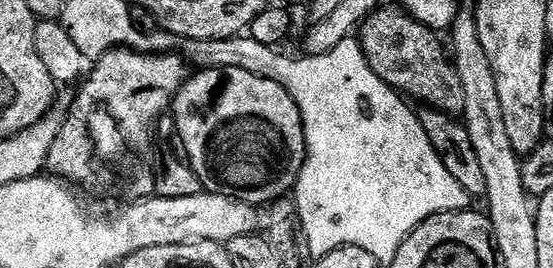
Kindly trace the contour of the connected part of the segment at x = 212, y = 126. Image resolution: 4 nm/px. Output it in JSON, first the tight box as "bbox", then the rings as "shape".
{"bbox":[170,67,308,209],"shape":[[[205,67],[189,74],[188,80],[180,86],[180,92],[176,95],[176,100],[172,102],[170,108],[170,119],[176,122],[176,135],[180,138],[179,146],[182,148],[183,158],[189,167],[198,177],[201,188],[209,195],[221,195],[237,199],[243,203],[257,209],[263,208],[262,205],[271,205],[278,199],[285,198],[295,188],[300,179],[300,174],[304,168],[304,158],[308,155],[306,149],[306,137],[304,136],[304,126],[298,105],[290,93],[278,81],[270,81],[266,77],[258,77],[254,73],[246,73],[246,69],[234,69],[233,67]]]}

